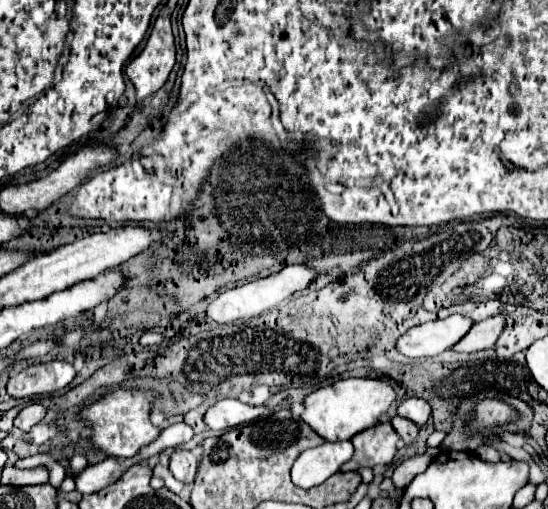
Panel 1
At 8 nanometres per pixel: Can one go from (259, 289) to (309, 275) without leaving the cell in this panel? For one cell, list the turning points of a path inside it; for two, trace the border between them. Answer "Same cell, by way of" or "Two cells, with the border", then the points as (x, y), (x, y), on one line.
Same cell, by way of (284, 280)

